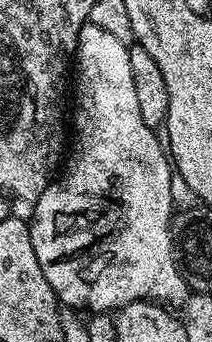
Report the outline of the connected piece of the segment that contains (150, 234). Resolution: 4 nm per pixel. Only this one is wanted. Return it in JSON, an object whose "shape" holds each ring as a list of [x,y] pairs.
{"shape":[[[89,21],[83,23],[78,34],[78,50],[76,52],[76,67],[78,63],[78,88],[74,91],[74,103],[78,108],[74,111],[74,127],[72,135],[74,139],[74,160],[66,171],[62,180],[52,181],[48,189],[32,204],[34,219],[29,220],[30,240],[32,249],[36,249],[36,261],[40,261],[40,269],[44,269],[44,277],[48,277],[48,285],[52,285],[59,304],[70,307],[91,307],[90,311],[113,312],[115,309],[127,307],[137,299],[153,301],[159,305],[170,305],[173,299],[181,300],[187,294],[186,279],[179,268],[174,253],[174,238],[170,236],[170,224],[172,222],[172,210],[175,206],[174,198],[170,192],[170,176],[172,163],[168,158],[167,148],[163,140],[156,136],[155,128],[144,125],[144,119],[140,117],[140,109],[137,108],[136,88],[132,85],[132,61],[130,60],[130,47],[124,41],[120,41],[115,35],[108,33],[100,26]]]}

